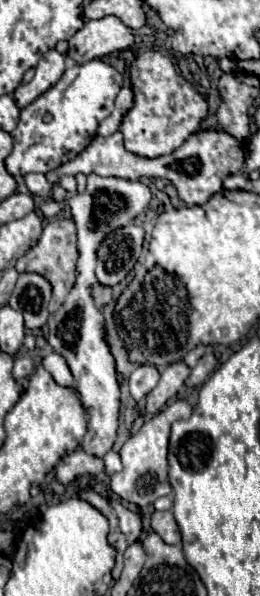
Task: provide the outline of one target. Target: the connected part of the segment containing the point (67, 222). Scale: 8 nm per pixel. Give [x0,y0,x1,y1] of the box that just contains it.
[16,219,78,303]

